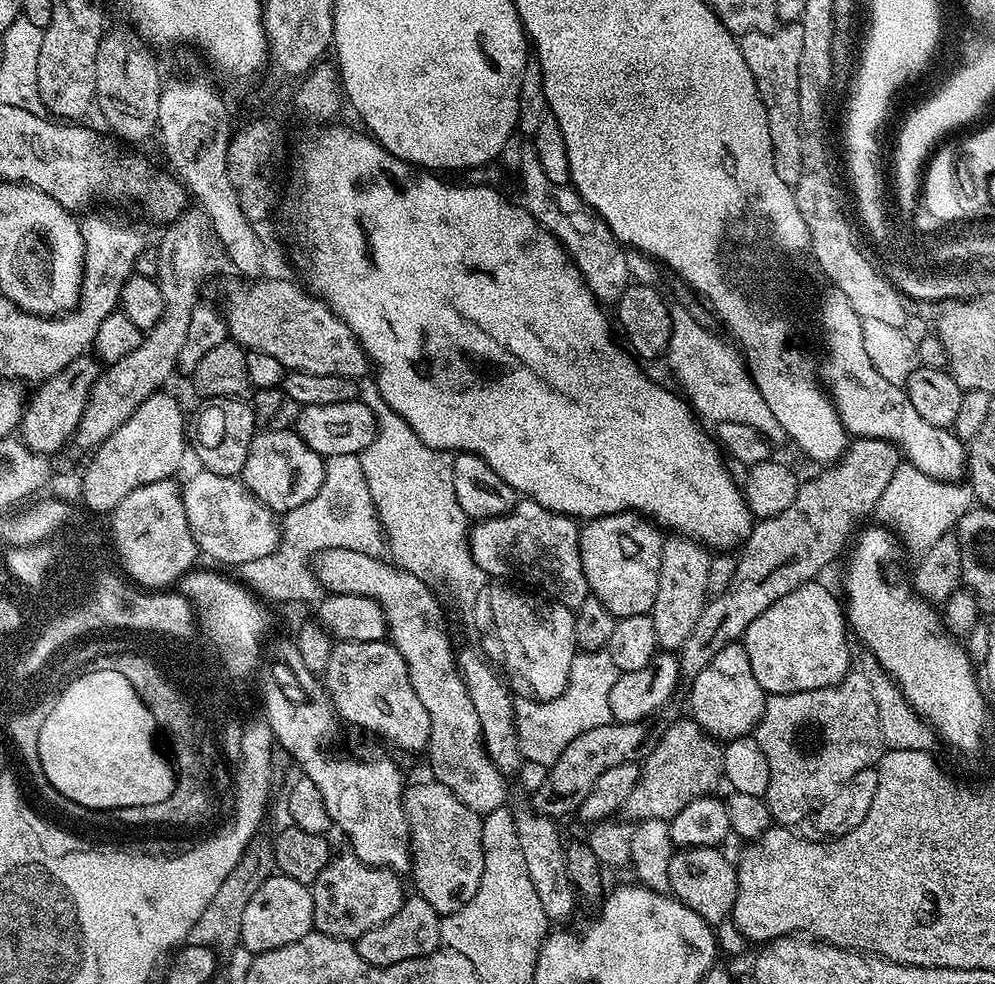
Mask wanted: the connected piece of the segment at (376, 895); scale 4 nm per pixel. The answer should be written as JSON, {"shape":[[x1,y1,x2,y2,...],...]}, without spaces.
{"shape":[[355,854,333,855,327,866,310,885,312,894,312,922,315,931,324,932,342,940,355,941,357,936,374,930,382,922,394,918,406,899,400,885,401,877,391,868,373,868,364,864]]}

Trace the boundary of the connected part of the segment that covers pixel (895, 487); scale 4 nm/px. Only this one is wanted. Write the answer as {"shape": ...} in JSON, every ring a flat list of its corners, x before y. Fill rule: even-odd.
{"shape":[[904,462,890,480,890,486,882,490,882,498,876,503,874,516,880,519,878,521,883,527,895,533,903,547,905,544,916,558,920,558,943,536,949,535,959,524,960,517,965,516,973,506,971,487,950,480,935,480,922,474,922,470,913,464]]}

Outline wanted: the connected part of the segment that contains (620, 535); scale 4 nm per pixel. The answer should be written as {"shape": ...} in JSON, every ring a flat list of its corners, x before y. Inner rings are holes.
{"shape":[[619,512,587,521,580,530,580,557,589,593,617,618,651,613,658,594,664,542,661,529,638,512]]}

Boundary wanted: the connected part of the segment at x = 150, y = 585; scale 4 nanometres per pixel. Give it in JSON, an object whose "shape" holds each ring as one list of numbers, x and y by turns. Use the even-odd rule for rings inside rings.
{"shape":[[165,479,142,485,141,488,127,494,115,511,111,513,112,533,110,539,115,545,119,545,120,553,123,553,124,563,131,568,136,579,136,584,148,590,164,590,175,585,180,576,191,572,194,568,198,549,195,538,192,535,190,513,184,509,184,500,180,497,180,488,175,484,175,479]]}

